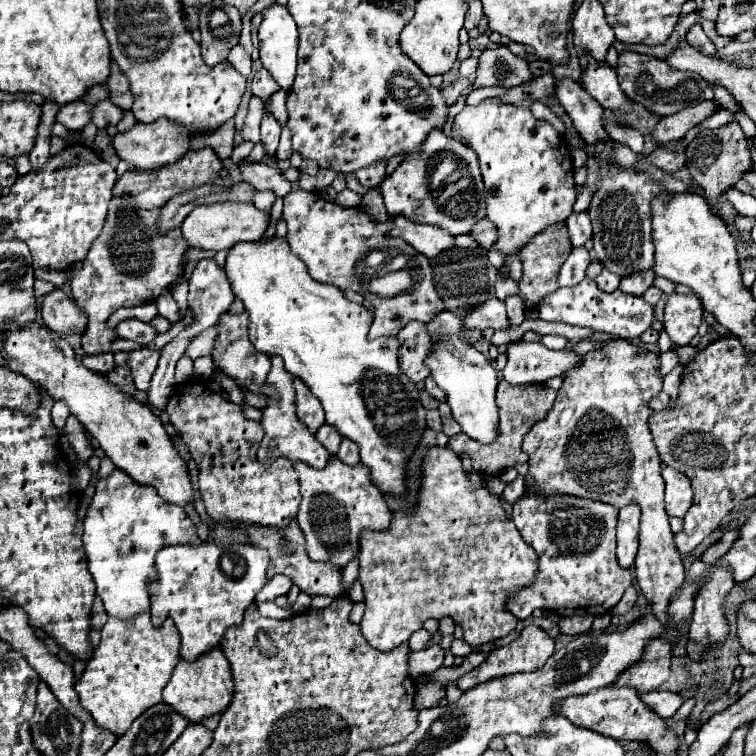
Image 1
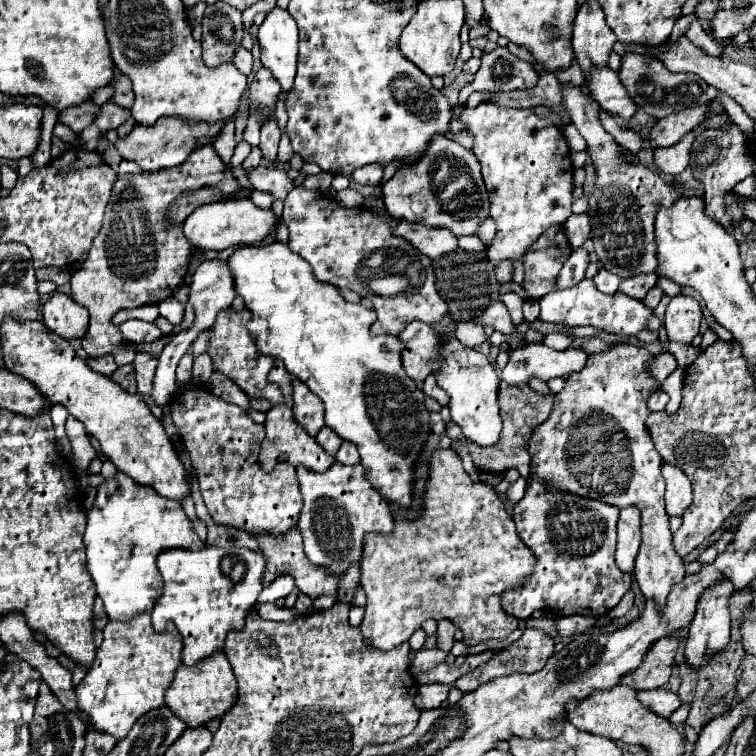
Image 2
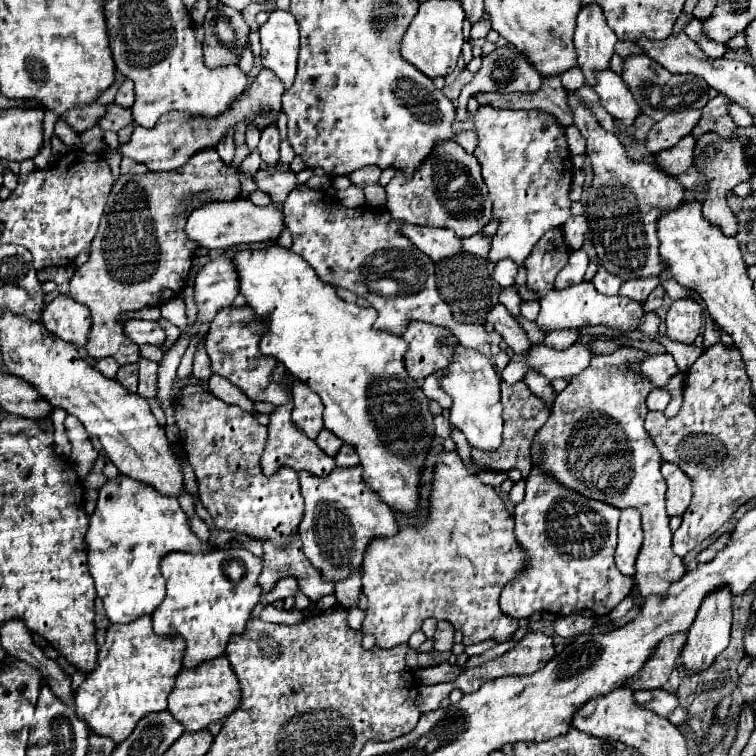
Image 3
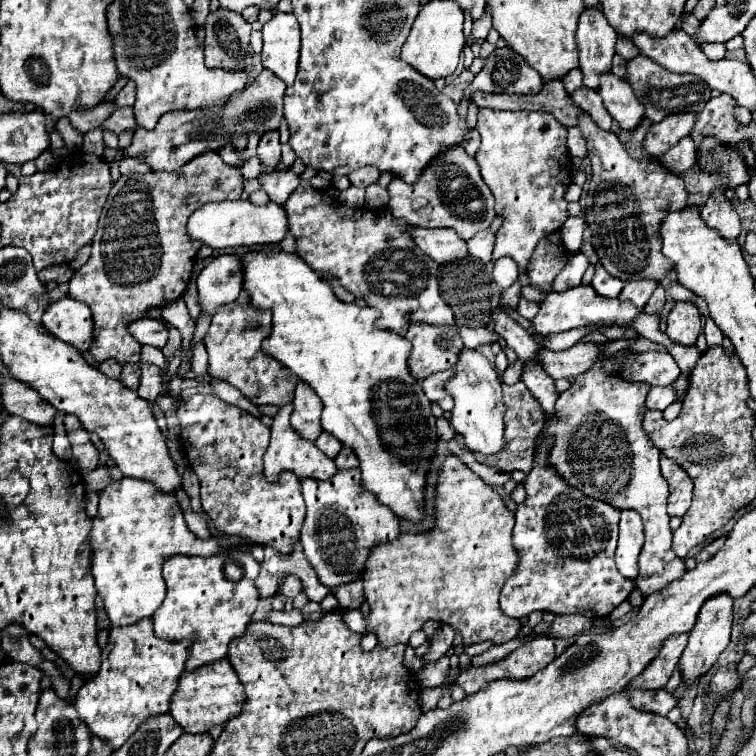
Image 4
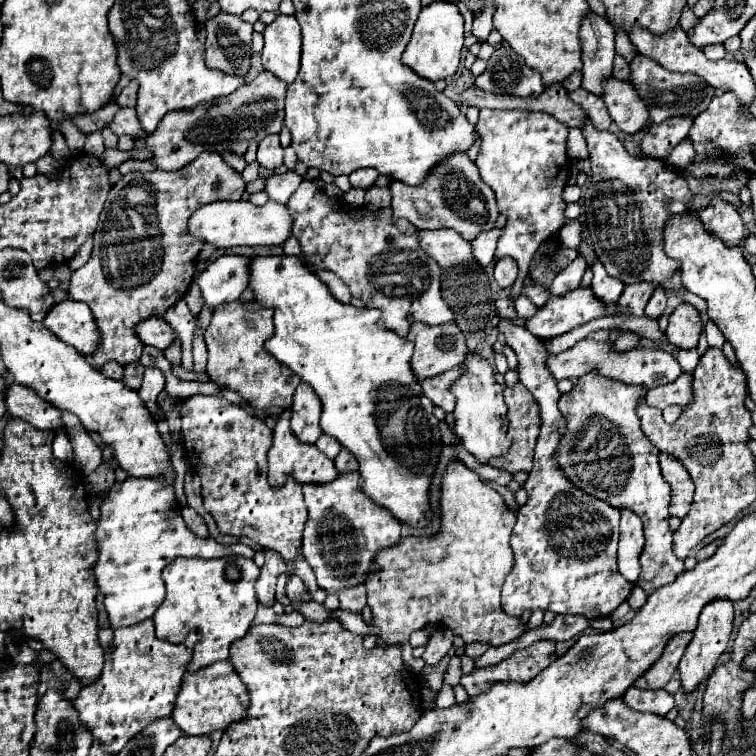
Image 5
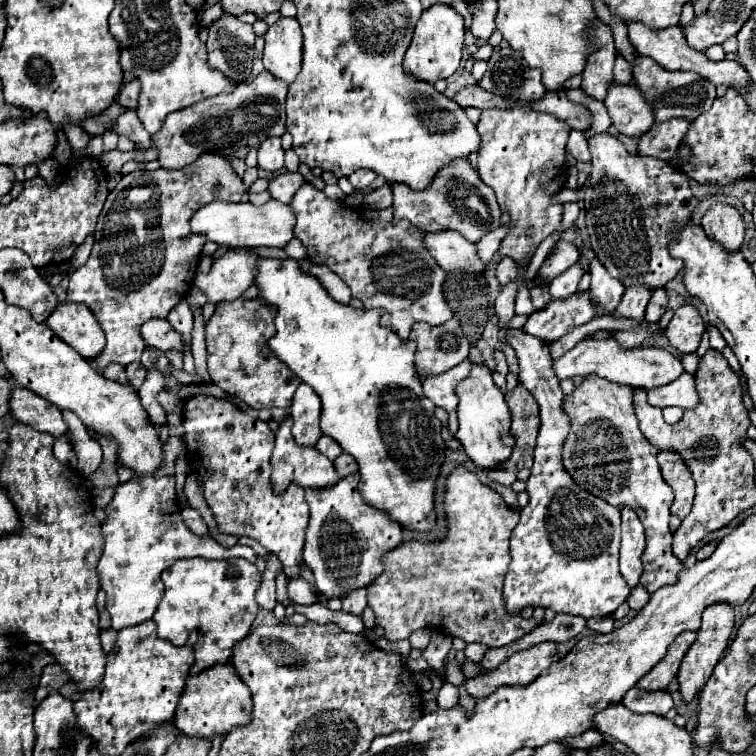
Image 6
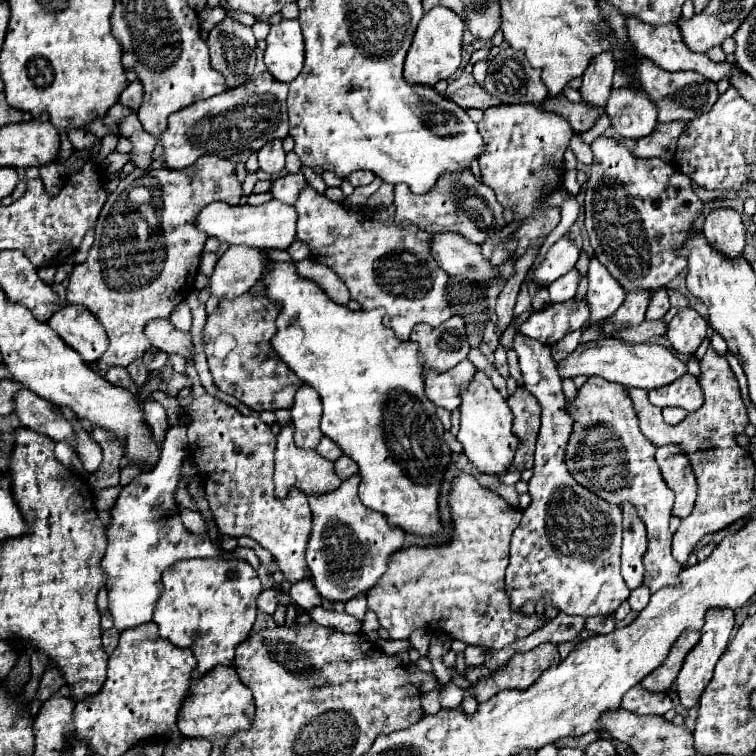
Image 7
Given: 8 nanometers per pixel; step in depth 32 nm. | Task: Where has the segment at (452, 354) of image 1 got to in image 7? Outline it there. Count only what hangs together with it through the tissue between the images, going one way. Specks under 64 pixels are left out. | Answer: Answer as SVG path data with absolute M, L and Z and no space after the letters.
M476 372L468 390L462 392L460 412L462 412L462 424L460 424L460 432L456 438L464 446L464 454L468 456L468 460L482 474L490 474L490 476L506 474L514 460L520 440L516 440L516 436L512 432L514 416L512 416L506 400L492 386L490 378L484 372Z

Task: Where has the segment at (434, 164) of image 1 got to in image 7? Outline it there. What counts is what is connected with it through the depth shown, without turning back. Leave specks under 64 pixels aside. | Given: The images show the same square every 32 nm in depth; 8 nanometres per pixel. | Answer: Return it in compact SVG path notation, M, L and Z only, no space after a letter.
M470 170L442 176L436 186L424 194L412 194L406 184L396 184L396 220L398 222L412 222L418 228L424 228L430 234L442 232L456 232L474 244L484 244L492 232L498 232L506 226L502 206L498 204L494 190L486 184L478 182Z

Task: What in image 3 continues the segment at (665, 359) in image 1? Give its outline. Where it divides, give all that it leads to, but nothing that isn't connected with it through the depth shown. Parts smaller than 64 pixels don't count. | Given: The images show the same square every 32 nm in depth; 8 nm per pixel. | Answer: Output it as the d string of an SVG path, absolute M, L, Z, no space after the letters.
M668 352L646 354L646 358L642 360L642 368L638 372L640 378L650 380L654 386L666 386L666 382L676 374L678 374L678 366Z

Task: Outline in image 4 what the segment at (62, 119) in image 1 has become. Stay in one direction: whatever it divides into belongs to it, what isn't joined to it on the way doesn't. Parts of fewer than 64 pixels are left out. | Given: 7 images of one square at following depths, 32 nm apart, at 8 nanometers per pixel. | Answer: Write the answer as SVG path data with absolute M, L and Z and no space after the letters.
M102 102L100 106L96 106L96 108L92 108L92 110L84 110L84 112L82 112L82 110L76 110L76 112L70 114L70 122L72 122L72 126L74 126L78 132L86 134L86 132L90 132L90 130L102 128L104 120L106 120L108 116L112 116L112 108L116 108L114 102Z

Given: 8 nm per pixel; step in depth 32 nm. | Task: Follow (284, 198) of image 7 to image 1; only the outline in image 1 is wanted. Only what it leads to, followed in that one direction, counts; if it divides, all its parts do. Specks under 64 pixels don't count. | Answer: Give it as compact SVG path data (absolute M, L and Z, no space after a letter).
M242 162L240 170L242 170L244 180L250 182L254 188L270 190L278 198L284 198L292 190L292 184L282 176L282 170L272 168L268 164L262 164L262 162L260 164L246 164L246 162Z

